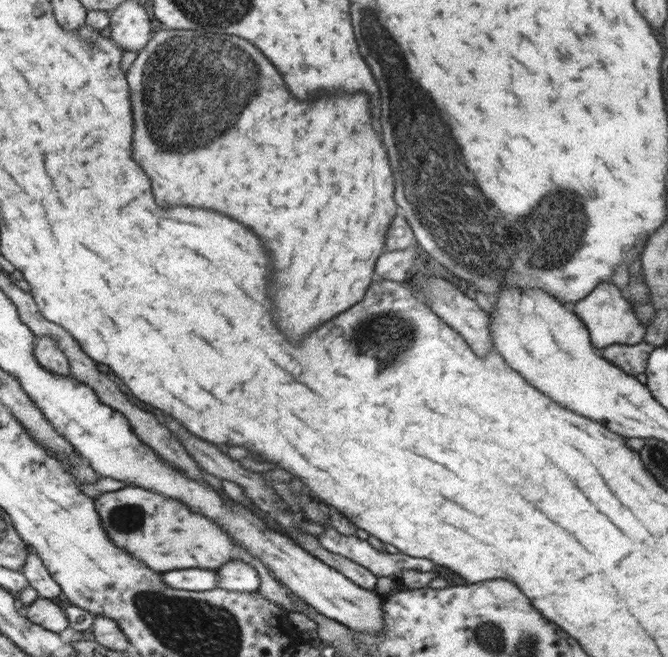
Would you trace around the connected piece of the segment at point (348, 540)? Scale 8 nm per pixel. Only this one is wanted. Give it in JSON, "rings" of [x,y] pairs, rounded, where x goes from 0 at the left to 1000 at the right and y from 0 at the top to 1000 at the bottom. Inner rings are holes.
{"rings":[[[485,795],[488,807],[482,814],[470,816],[479,831],[497,843],[515,846],[531,858],[548,863],[563,878],[582,878],[602,874],[602,868],[623,868],[623,871],[645,871],[650,857],[635,849],[623,849],[603,842],[575,843],[558,834],[549,822],[539,822],[533,814],[512,814]]]}

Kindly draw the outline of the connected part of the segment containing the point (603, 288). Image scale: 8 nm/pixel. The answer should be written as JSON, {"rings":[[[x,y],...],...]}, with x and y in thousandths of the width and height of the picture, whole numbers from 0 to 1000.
{"rings":[[[916,426],[898,429],[874,457],[855,466],[859,476],[880,501],[883,521],[895,531],[915,524],[949,525],[963,519],[967,508],[967,496],[955,487],[940,455],[931,452],[931,446]]]}

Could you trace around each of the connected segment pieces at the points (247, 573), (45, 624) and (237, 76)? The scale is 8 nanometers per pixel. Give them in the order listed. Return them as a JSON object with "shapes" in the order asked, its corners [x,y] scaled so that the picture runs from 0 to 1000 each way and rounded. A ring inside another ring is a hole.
{"shapes":[[[[352,849],[322,868],[326,875],[326,895],[338,900],[386,901],[391,889],[386,871],[362,852]]],[[[54,912],[34,924],[31,932],[45,947],[84,965],[103,951],[96,925],[88,924],[81,913]]],[[[249,43],[231,50],[222,68],[216,70],[216,75],[205,82],[204,91],[198,94],[198,100],[190,110],[190,122],[198,125],[201,237],[204,237],[204,247],[216,256],[216,262],[222,262],[222,268],[228,274],[228,292],[234,298],[234,307],[240,314],[275,311],[275,314],[302,314],[302,317],[335,323],[338,329],[347,329],[350,335],[377,347],[395,365],[395,374],[410,384],[407,387],[410,390],[407,454],[413,463],[410,484],[413,484],[413,493],[422,499],[422,505],[437,521],[446,521],[455,511],[455,505],[464,505],[464,499],[467,502],[476,499],[479,493],[485,493],[497,481],[521,472],[524,466],[530,466],[533,460],[539,460],[545,454],[548,438],[561,425],[564,393],[578,381],[575,368],[578,368],[581,344],[584,344],[590,326],[597,324],[593,323],[596,314],[590,307],[590,274],[587,274],[584,247],[581,247],[578,228],[572,225],[569,207],[557,192],[557,161],[554,161],[551,143],[485,140],[470,152],[446,152],[431,140],[416,107],[398,91],[398,85],[380,67],[374,67],[356,55],[335,55],[332,52],[326,58],[326,52],[305,55],[305,50],[293,47],[269,49],[266,44]],[[464,164],[467,167],[473,164],[473,170],[479,170],[479,174],[458,174]]]]}

